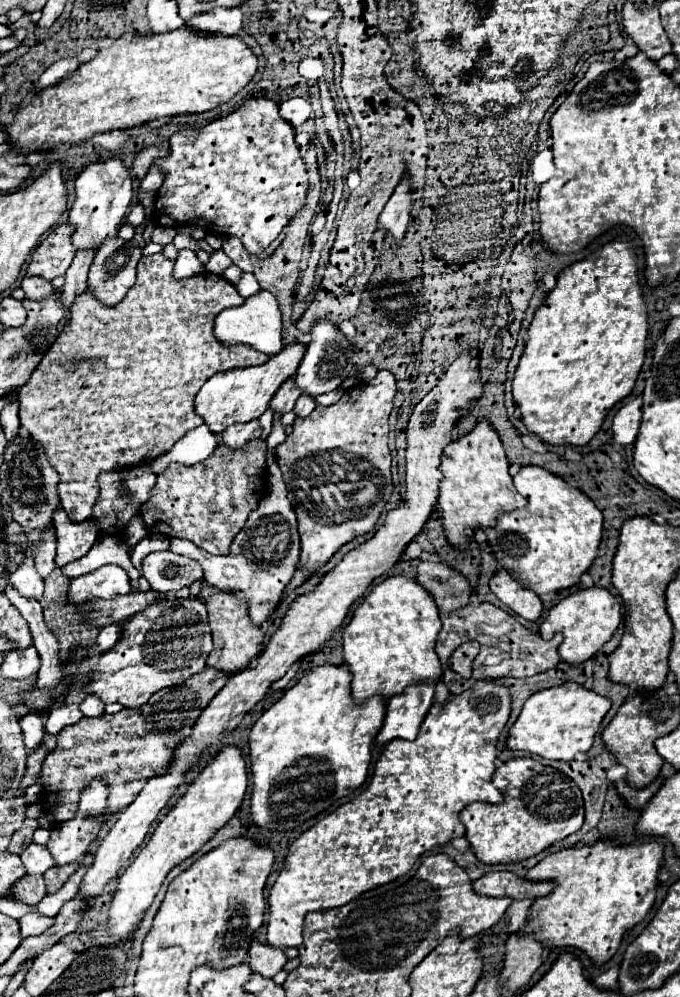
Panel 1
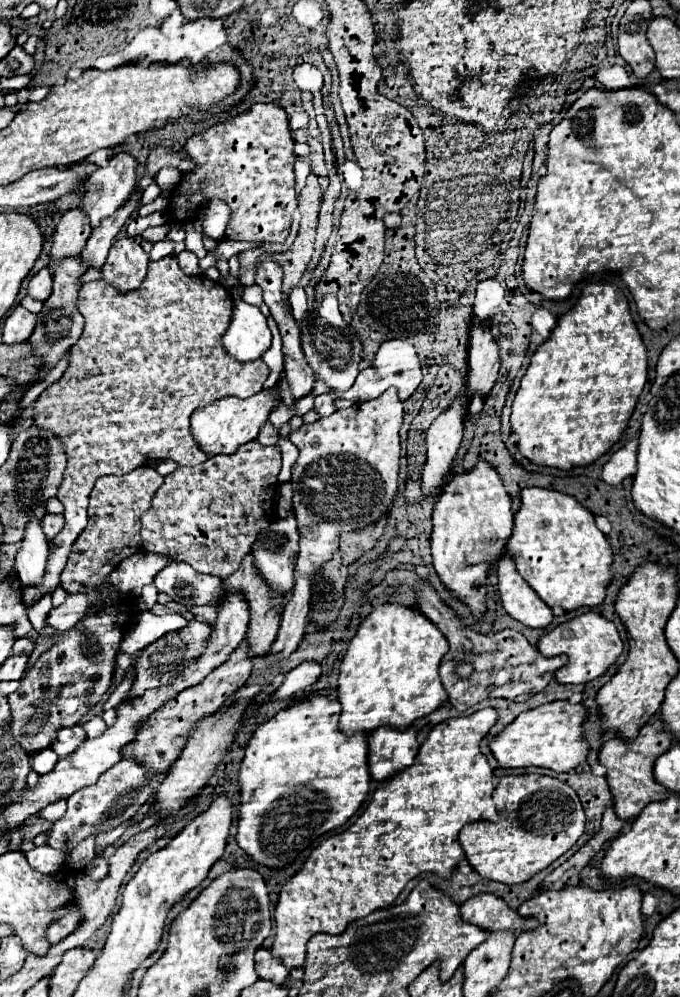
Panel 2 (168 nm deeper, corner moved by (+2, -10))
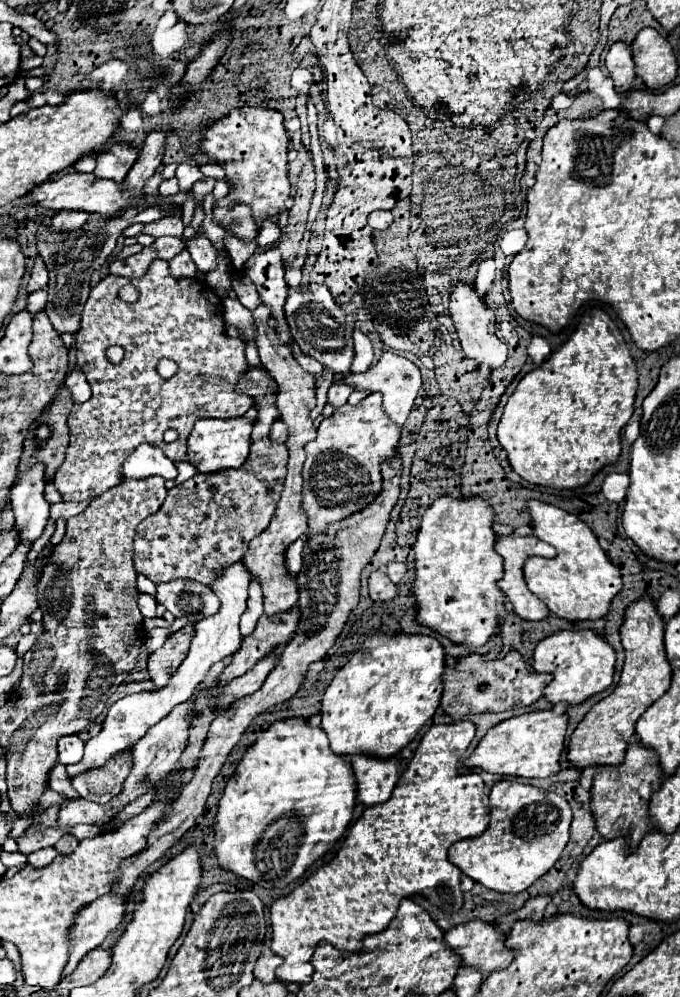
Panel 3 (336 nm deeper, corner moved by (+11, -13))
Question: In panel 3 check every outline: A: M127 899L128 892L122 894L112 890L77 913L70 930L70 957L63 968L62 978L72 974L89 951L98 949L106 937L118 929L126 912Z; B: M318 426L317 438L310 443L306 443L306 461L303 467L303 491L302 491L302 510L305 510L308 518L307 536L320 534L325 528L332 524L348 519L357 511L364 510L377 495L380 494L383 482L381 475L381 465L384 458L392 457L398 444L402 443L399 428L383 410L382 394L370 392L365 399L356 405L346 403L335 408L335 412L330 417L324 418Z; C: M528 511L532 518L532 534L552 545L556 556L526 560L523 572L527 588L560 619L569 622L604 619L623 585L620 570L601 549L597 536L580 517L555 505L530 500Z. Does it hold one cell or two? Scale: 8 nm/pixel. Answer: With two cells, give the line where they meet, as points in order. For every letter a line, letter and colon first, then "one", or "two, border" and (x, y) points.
A: one
B: one
C: one

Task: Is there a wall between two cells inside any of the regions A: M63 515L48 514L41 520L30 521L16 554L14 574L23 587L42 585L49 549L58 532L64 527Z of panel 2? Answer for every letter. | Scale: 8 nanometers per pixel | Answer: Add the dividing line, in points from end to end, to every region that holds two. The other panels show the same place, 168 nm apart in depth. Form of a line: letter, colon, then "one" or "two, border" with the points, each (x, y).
A: two, border (41, 520), (41, 530), (48, 549)

